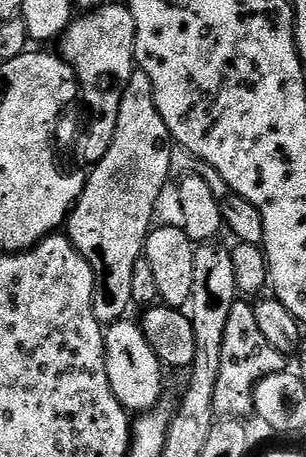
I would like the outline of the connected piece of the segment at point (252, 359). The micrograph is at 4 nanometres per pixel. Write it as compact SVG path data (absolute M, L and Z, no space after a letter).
M236 300L225 326L225 340L221 343L221 372L217 375L217 387L213 390L213 407L223 419L247 419L255 411L255 384L265 375L282 373L288 368L288 358L273 347L257 324L254 304Z

